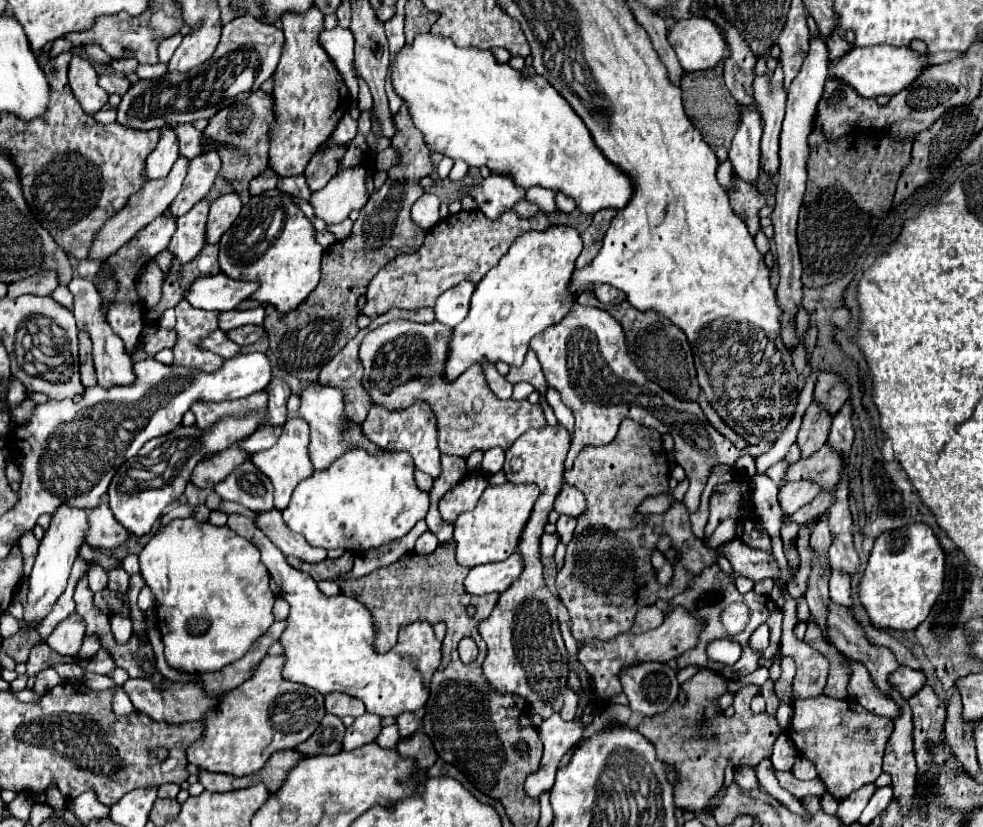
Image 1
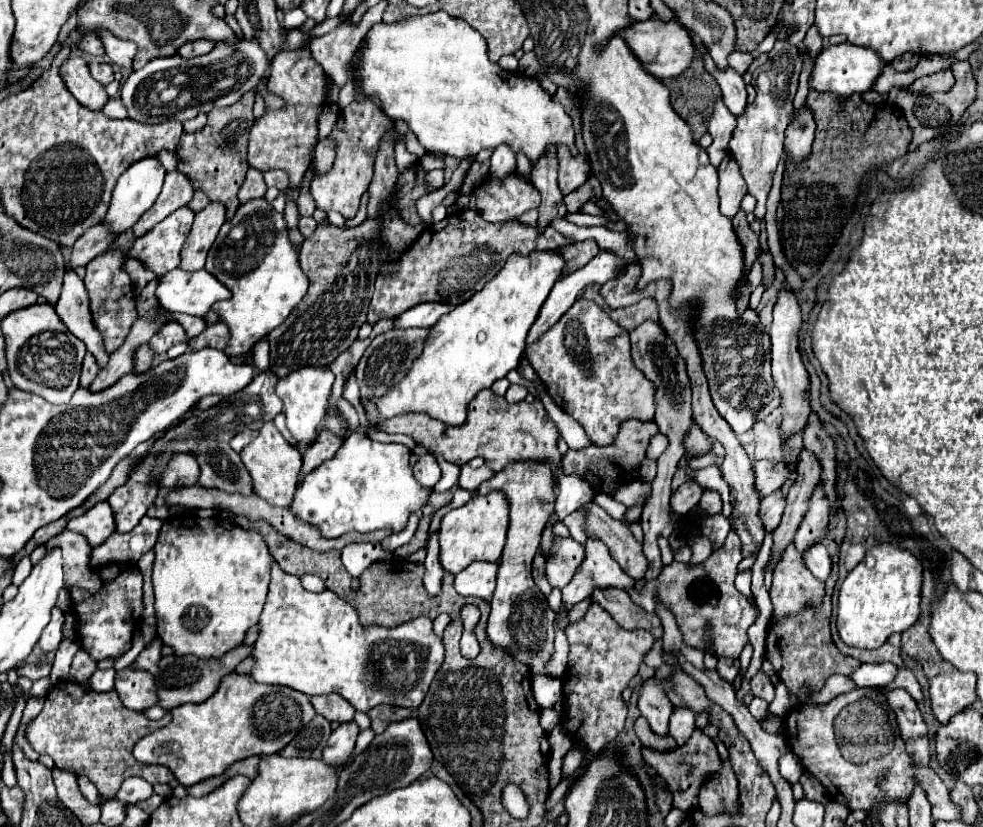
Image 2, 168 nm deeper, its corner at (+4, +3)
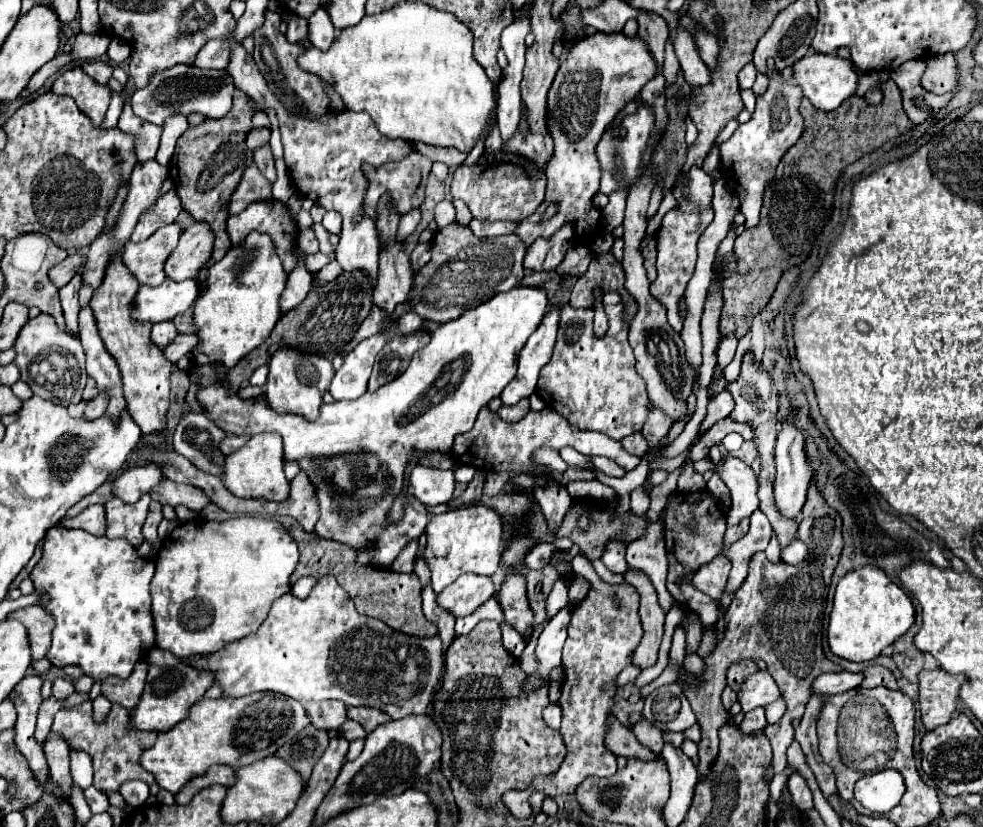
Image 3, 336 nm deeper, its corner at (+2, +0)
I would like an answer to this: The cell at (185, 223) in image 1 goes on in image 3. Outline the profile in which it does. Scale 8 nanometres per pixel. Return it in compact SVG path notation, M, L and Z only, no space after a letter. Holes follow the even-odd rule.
M172 222L156 230L148 240L138 244L128 242L128 246L122 248L126 268L138 278L140 284L160 286L160 282L166 280L164 262L168 260L168 254L172 254L172 248L176 248L182 230L184 228L178 222Z

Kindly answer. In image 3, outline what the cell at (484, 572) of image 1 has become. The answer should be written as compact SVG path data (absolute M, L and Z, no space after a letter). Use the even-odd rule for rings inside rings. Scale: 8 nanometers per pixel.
M462 574L454 584L450 584L438 594L438 604L458 618L472 614L492 596L494 596L492 578L480 574Z

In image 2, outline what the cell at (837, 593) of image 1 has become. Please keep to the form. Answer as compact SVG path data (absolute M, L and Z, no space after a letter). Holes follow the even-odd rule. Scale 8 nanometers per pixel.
M820 541L820 543L814 543L814 547L806 549L802 553L802 559L804 559L804 565L812 571L812 575L816 579L826 579L828 573L830 573L830 567L832 567L832 561L830 561L830 555L828 555L828 549L826 545Z

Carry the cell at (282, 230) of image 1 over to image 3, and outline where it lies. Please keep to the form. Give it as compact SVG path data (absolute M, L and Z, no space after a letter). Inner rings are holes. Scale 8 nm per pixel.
M252 230L240 246L230 246L228 252L220 262L214 262L208 266L208 286L202 292L202 296L194 302L194 324L198 328L200 344L194 348L194 362L196 364L210 364L210 362L222 362L226 366L234 366L240 358L244 358L250 350L260 346L268 340L272 334L276 322L282 318L280 310L280 294L288 282L288 274L284 272L284 266L280 262L280 256L276 254L274 242L270 234L260 234Z

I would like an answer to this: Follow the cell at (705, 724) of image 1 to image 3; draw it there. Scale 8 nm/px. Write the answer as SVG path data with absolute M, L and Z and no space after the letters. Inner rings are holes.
M640 720L634 726L634 734L636 734L638 742L648 746L650 750L654 750L654 752L662 750L662 730L656 730L656 726L652 726L652 722Z

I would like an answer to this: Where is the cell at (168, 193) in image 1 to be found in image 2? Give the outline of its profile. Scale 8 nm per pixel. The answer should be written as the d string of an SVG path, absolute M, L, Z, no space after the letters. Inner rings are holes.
M100 223L90 227L90 231L86 231L72 247L72 257L66 269L76 269L80 265L88 265L94 257L98 257L100 253L104 253L112 243L116 241L116 237Z

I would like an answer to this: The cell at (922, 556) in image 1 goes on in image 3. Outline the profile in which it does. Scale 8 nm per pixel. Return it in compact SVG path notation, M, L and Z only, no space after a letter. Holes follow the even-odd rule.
M862 566L840 578L834 592L834 608L828 624L830 650L852 662L866 662L894 644L914 622L914 606L908 594L878 566Z

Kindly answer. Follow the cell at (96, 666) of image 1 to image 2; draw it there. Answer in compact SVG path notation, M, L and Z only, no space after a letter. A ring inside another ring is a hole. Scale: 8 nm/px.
M78 651L72 659L72 667L70 667L70 681L74 683L84 683L92 677L92 673L96 671L96 663L90 659L90 655L86 655L86 651Z

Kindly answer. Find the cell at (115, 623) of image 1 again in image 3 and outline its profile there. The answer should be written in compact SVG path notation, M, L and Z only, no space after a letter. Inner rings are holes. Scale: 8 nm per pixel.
M54 526L48 530L42 558L34 566L30 578L34 588L46 592L44 610L56 618L56 628L52 632L52 648L48 660L56 666L78 664L84 674L102 680L106 676L126 678L134 664L142 660L154 644L154 626L150 614L150 580L154 576L154 562L138 556L136 548L122 538L108 540L96 538L84 530L68 530Z

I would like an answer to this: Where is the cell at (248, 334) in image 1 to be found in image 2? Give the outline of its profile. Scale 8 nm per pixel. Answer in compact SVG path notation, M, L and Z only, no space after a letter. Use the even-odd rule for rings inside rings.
M214 323L214 325L208 325L200 335L196 335L190 341L190 349L192 351L204 349L204 347L224 349L226 347L226 337L228 337L228 327L224 323Z

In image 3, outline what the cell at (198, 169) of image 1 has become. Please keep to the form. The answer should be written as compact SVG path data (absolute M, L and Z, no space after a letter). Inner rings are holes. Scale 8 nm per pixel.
M176 188L168 190L148 212L144 212L144 216L140 216L140 222L136 224L134 232L132 232L132 242L140 242L146 240L150 234L154 234L160 226L172 224L178 214L182 212L180 206L180 198L176 198Z

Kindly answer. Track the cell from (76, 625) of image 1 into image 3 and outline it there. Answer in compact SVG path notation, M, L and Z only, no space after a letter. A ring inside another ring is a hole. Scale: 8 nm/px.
M28 606L28 608L12 612L10 618L18 618L28 628L34 660L46 658L48 646L52 644L52 626L54 626L52 616L46 614L42 606Z

